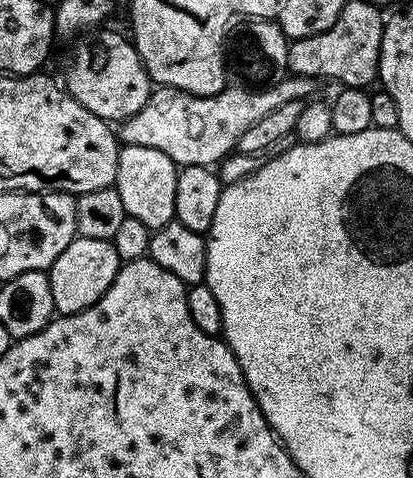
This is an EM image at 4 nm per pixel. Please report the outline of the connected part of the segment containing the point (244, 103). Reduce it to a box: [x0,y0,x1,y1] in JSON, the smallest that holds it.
[117,75,317,168]

